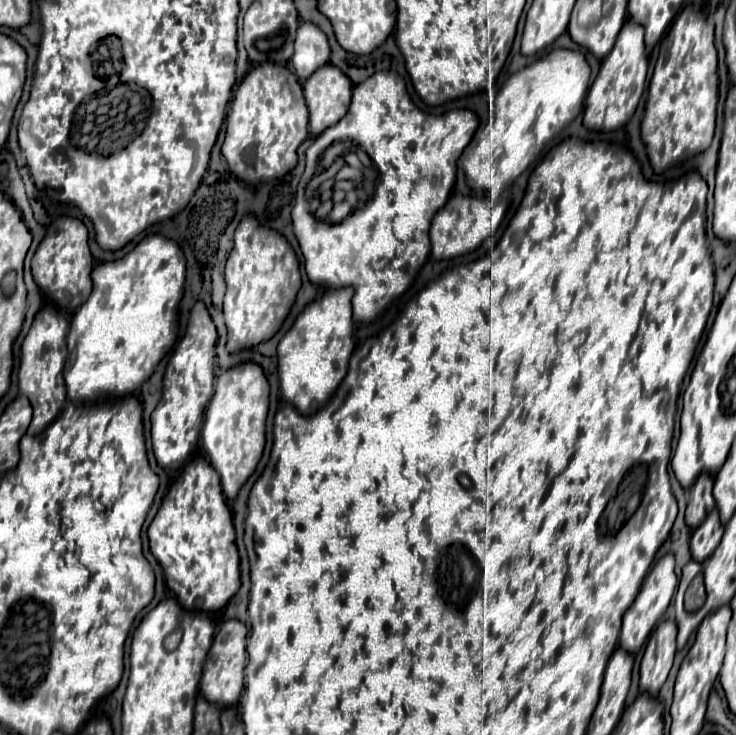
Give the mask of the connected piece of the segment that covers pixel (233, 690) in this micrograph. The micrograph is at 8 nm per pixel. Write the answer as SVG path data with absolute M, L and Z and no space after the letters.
M226 619L220 623L220 629L208 651L208 657L204 663L204 673L200 679L200 693L210 703L218 703L224 707L238 703L240 691L244 687L242 681L244 681L244 667L246 667L246 637L248 637L246 623L242 623L238 619Z

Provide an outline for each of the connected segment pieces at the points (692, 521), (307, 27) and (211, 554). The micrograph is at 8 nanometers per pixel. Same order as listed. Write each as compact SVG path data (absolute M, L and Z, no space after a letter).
M704 473L704 477L696 479L696 485L688 489L688 507L686 507L686 523L688 527L696 527L708 511L714 509L714 497L712 497L712 485L714 479Z
M302 21L296 31L294 55L290 59L290 67L294 69L298 79L306 81L318 67L326 65L328 59L330 47L324 31L312 21Z
M192 459L178 475L178 479L168 489L154 521L148 527L150 551L164 567L166 585L174 591L178 603L190 611L216 611L228 603L228 599L240 587L240 557L236 549L232 511L226 505L226 497L220 485L220 475L212 465L204 459Z

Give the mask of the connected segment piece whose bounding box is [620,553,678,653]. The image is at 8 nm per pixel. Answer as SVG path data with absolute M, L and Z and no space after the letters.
M668 553L662 559L658 559L658 563L650 569L650 573L646 575L640 593L636 597L636 601L630 605L630 609L624 613L624 621L622 621L622 631L620 631L620 647L628 653L636 653L648 639L650 631L656 627L656 623L660 621L660 617L664 615L674 591L676 591L678 579L674 573L674 555Z

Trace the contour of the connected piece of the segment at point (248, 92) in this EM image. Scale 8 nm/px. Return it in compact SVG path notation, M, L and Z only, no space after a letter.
M254 65L238 85L226 115L222 155L238 179L256 183L282 177L296 165L296 149L308 137L302 85L286 65Z

